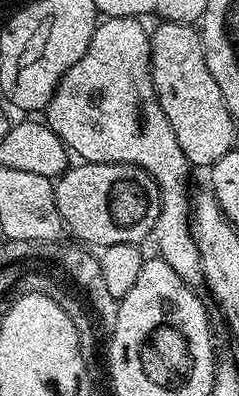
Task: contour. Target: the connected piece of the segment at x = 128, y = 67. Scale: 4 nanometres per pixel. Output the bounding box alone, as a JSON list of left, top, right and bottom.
[45,17,204,287]

